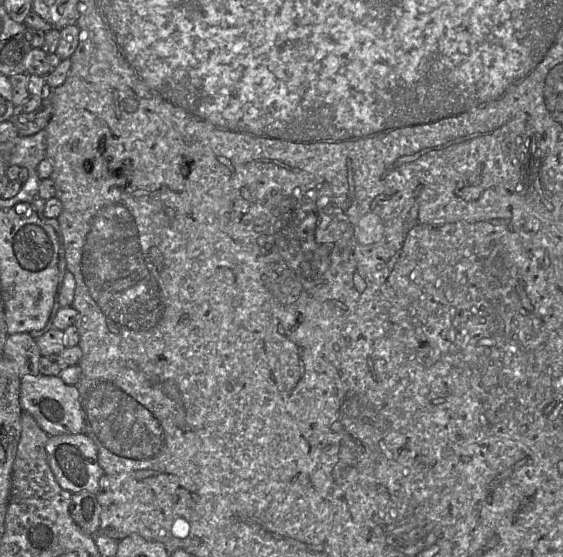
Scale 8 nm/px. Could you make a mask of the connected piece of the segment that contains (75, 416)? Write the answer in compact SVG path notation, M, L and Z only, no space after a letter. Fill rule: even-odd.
M25 375L21 377L20 404L22 411L29 413L39 427L49 436L85 433L85 419L78 388L66 384L60 376Z

